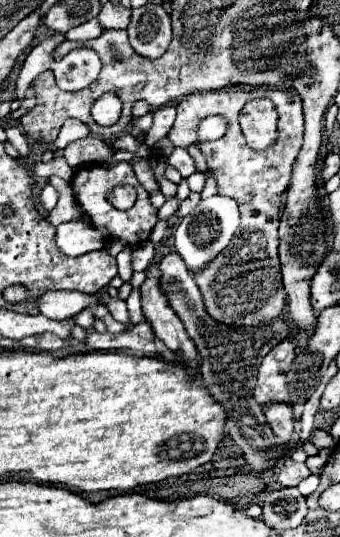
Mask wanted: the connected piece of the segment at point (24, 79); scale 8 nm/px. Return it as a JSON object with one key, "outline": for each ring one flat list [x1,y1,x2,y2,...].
{"outline":[[54,34,54,38,44,40,42,44,34,46,34,48,28,52,28,56,26,56,26,60,24,60,22,68,20,68,20,74,18,74,18,78,16,78,16,100,18,100,18,102,24,100,24,94,26,94,28,86,30,86,30,82,32,82,38,74,42,74,42,72,46,72,46,70,52,68,52,50,54,50,62,40,64,40,62,34]]}

